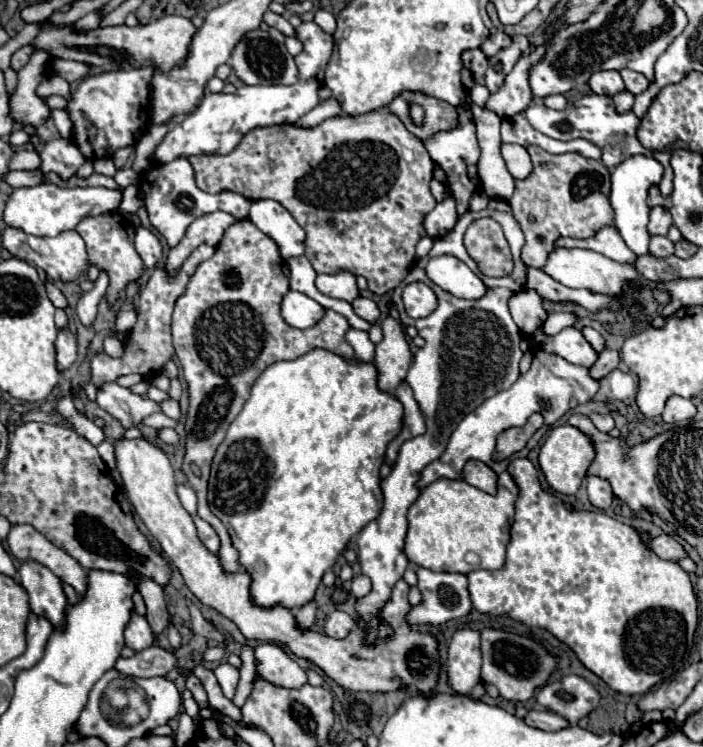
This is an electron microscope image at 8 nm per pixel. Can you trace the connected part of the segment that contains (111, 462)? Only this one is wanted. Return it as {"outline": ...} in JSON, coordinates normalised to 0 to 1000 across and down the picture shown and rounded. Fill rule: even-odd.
{"outline":[[[144,592],[138,597],[138,605],[141,605],[141,610],[149,616],[149,621],[155,627],[164,627],[164,608],[161,608],[161,594],[158,592]]]}

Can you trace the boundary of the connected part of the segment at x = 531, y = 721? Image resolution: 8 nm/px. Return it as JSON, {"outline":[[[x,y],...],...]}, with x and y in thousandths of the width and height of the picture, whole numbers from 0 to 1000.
{"outline":[[[752,950],[744,967],[758,975],[770,975],[770,977],[798,977],[809,969],[807,964],[801,964],[801,959],[781,953],[781,950]]]}

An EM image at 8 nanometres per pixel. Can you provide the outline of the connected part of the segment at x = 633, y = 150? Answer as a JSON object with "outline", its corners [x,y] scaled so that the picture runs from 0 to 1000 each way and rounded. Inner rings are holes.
{"outline":[[[838,126],[838,129],[829,129],[826,131],[826,139],[829,142],[807,142],[804,147],[792,150],[792,147],[784,147],[772,139],[755,139],[752,147],[747,147],[747,155],[750,161],[755,163],[755,169],[767,177],[772,177],[775,182],[784,182],[789,187],[815,187],[815,185],[832,185],[838,190],[844,190],[852,201],[855,201],[855,217],[869,225],[869,222],[878,222],[883,220],[886,214],[898,212],[900,206],[917,206],[917,209],[929,209],[935,212],[943,222],[946,222],[946,233],[943,233],[943,241],[937,244],[937,252],[940,252],[940,260],[943,262],[952,262],[954,254],[957,254],[957,228],[954,228],[954,220],[952,220],[952,206],[949,201],[946,203],[923,203],[917,201],[903,177],[906,177],[906,169],[909,169],[909,158],[900,153],[900,150],[889,150],[889,153],[878,153],[875,150],[875,142],[872,142],[872,134],[866,129],[852,129],[852,126]]]}

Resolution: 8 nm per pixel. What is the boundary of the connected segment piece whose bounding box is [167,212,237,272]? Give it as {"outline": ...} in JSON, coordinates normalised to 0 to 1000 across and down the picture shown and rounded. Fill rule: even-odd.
{"outline":[[[300,284],[294,289],[283,289],[283,295],[269,300],[260,321],[249,332],[243,332],[238,343],[238,361],[249,364],[263,351],[263,345],[286,327],[309,329],[320,308],[334,297],[337,295],[323,284]]]}

